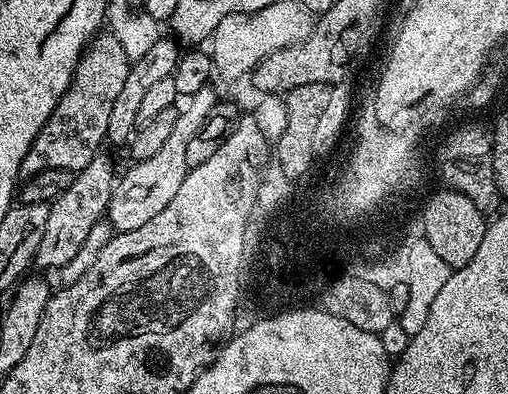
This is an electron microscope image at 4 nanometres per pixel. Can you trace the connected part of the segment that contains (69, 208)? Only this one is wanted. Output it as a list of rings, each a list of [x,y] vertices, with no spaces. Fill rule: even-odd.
[[[106,154],[95,156],[89,166],[78,169],[74,173],[69,188],[50,201],[49,219],[45,225],[45,238],[41,238],[41,246],[37,246],[34,267],[58,270],[69,262],[85,246],[85,238],[89,238],[89,230],[97,226],[107,213],[111,196],[115,192],[117,171],[111,165]]]

